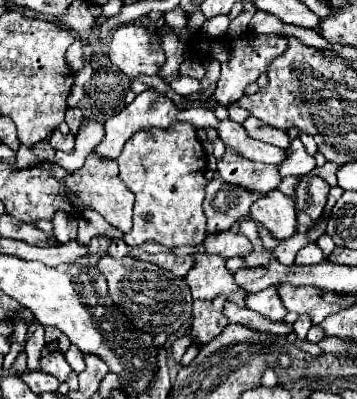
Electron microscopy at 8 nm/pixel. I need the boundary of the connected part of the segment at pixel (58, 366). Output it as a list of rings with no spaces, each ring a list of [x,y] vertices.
[[[58,351],[48,353],[46,357],[42,357],[42,359],[40,359],[40,369],[42,369],[44,373],[50,373],[50,375],[58,377],[60,381],[64,381],[64,379],[66,379],[66,375],[72,371],[72,369],[70,369],[70,365],[66,363],[64,355],[62,355],[62,353],[58,353]]]

